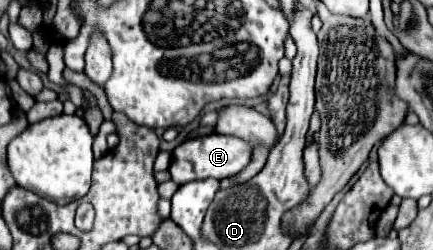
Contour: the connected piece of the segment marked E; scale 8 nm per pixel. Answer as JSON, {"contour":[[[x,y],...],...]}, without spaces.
{"contour":[[[205,134],[205,136],[195,136],[185,140],[183,144],[179,144],[173,154],[171,154],[171,164],[169,164],[169,172],[171,172],[171,180],[177,182],[179,186],[185,182],[193,182],[193,180],[203,180],[203,178],[231,178],[235,174],[239,174],[243,168],[249,166],[249,162],[253,160],[253,144],[237,138],[237,136],[223,136],[223,134]]]}

